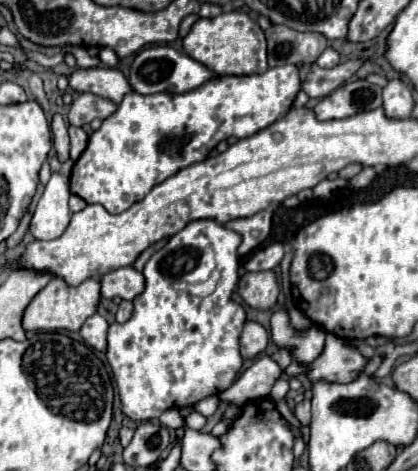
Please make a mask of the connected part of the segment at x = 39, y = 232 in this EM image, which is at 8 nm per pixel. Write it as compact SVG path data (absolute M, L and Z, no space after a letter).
M55 172L47 182L31 218L31 234L35 240L53 240L61 236L71 220L69 180Z

